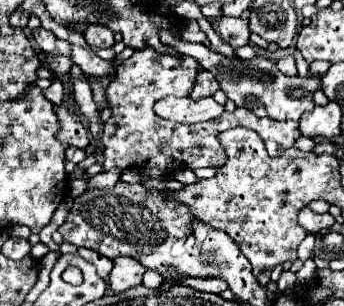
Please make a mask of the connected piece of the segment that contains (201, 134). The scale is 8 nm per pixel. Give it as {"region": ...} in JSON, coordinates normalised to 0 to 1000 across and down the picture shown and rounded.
{"region":[[[442,157],[395,163],[360,209],[343,216],[337,255],[308,288],[326,379],[302,405],[297,431],[308,510],[302,556],[465,549],[477,569],[494,569],[517,549],[640,549],[657,536],[657,497],[634,458],[634,438],[686,412],[712,412],[744,428],[765,454],[785,516],[808,516],[831,484],[855,471],[860,451],[872,451],[866,399],[802,399],[785,386],[744,386],[721,359],[674,369],[654,363],[640,386],[622,386],[593,405],[506,405],[488,392],[465,392],[442,366],[448,333],[488,307],[547,314],[547,301],[558,301],[570,235],[576,209],[552,183],[529,183],[523,196],[512,196],[512,183],[459,183],[459,170],[442,170]]]}

